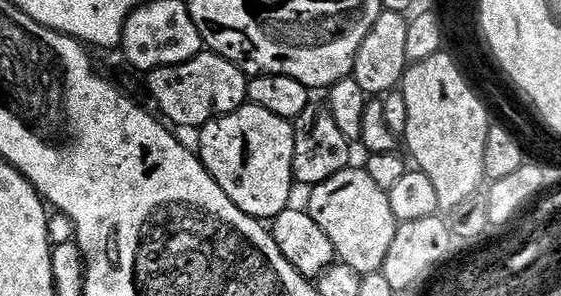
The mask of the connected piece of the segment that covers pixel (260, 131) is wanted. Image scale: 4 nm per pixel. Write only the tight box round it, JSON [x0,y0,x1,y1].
[197,102,296,221]

